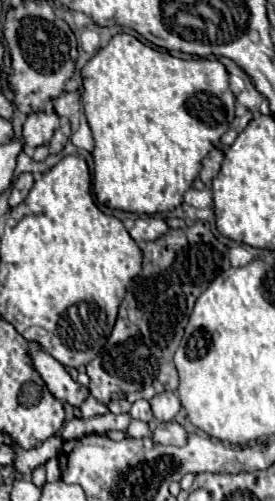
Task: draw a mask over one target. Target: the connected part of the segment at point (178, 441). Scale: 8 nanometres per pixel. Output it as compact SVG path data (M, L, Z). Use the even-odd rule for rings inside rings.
M166 422L160 424L154 432L152 432L152 440L160 442L160 444L172 444L172 446L182 446L188 440L188 432L184 430L184 426L180 426L178 422Z

